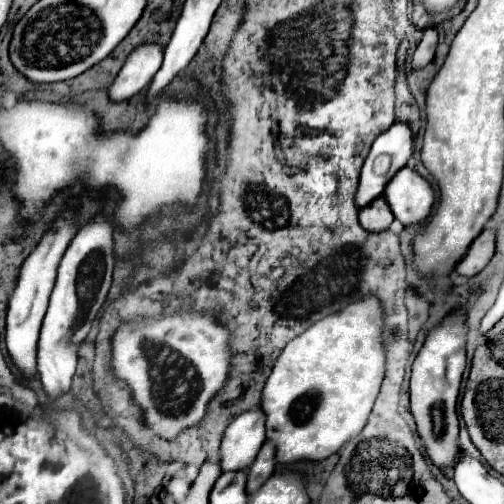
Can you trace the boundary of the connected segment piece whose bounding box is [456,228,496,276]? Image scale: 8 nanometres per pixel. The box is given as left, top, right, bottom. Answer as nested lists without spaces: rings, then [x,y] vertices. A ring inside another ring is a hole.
[[[486,228],[470,246],[468,254],[464,256],[464,260],[456,266],[456,272],[460,276],[474,276],[478,272],[482,272],[488,262],[492,260],[496,252],[496,230],[494,228]]]

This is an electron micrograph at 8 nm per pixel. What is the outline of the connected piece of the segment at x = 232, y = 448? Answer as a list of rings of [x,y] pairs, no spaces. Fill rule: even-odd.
[[[246,410],[236,416],[224,432],[220,446],[220,466],[226,470],[248,468],[266,440],[264,410]]]

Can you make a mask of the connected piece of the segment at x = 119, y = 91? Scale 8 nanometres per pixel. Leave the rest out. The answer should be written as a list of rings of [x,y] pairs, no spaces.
[[[148,42],[132,50],[110,88],[110,98],[114,102],[122,102],[148,86],[162,64],[162,56],[164,48],[156,42]]]

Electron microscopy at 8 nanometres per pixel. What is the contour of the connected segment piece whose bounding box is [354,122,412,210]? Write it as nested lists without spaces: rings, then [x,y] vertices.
[[[396,122],[386,132],[382,132],[362,166],[360,184],[356,190],[356,206],[370,206],[374,198],[378,198],[386,184],[394,178],[394,174],[406,166],[406,160],[412,154],[412,134],[408,124]]]

